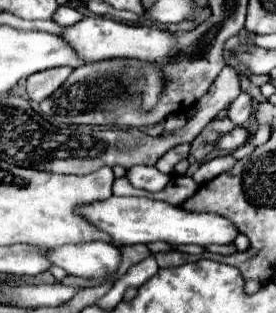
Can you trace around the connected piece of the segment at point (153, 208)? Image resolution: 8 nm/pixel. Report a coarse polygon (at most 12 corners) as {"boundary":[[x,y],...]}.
{"boundary":[[150,198],[78,208],[116,246],[234,244],[238,228],[212,212]]}

